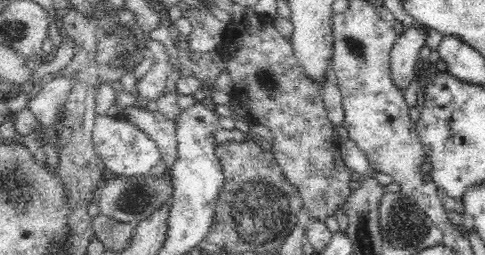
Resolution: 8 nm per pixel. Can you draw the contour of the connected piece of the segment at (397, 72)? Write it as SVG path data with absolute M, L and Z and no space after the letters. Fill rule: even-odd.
M413 24L406 28L393 43L390 52L390 68L393 83L401 89L407 88L413 79L421 48L425 46L428 29Z

